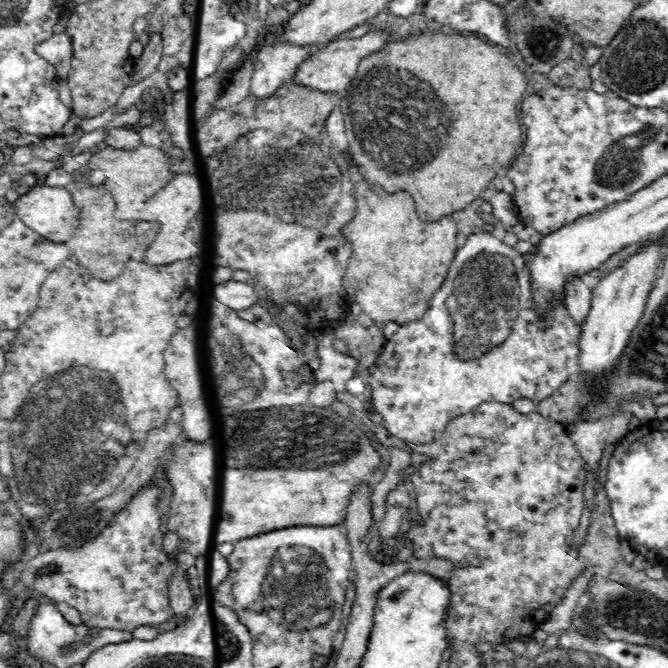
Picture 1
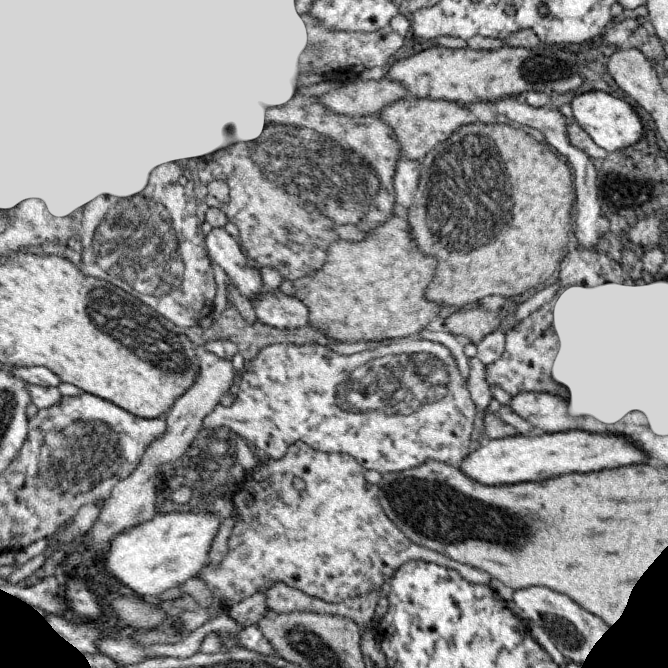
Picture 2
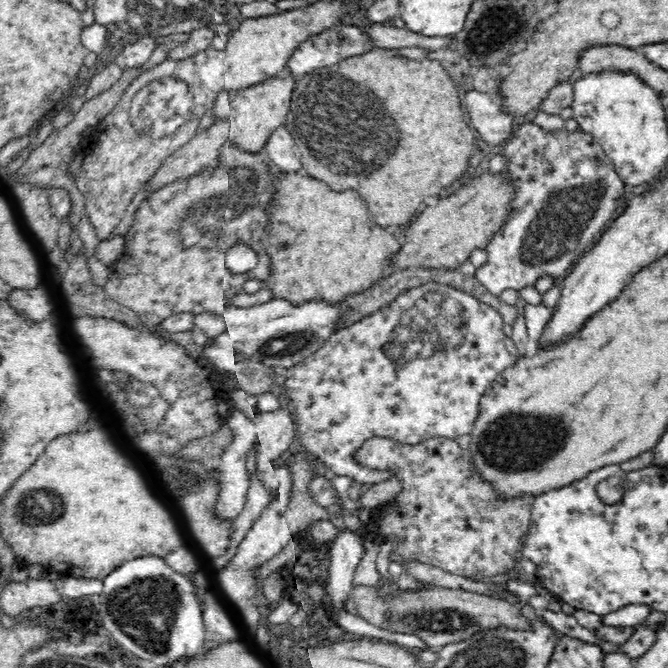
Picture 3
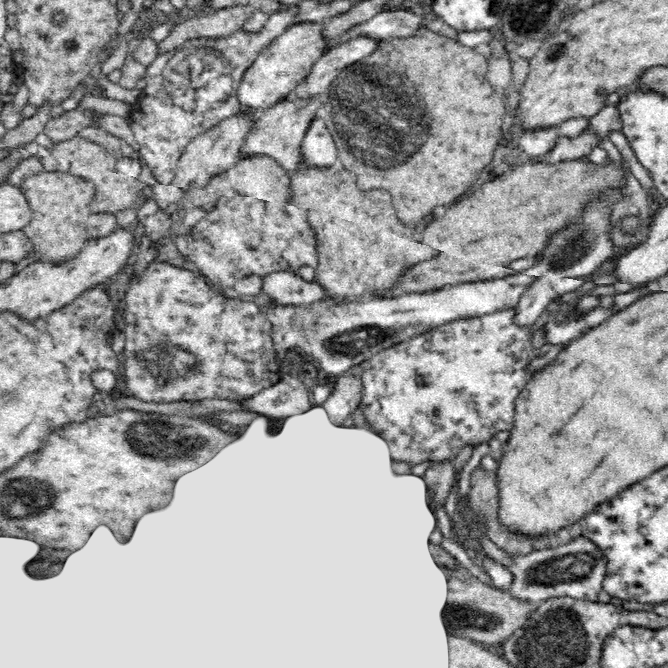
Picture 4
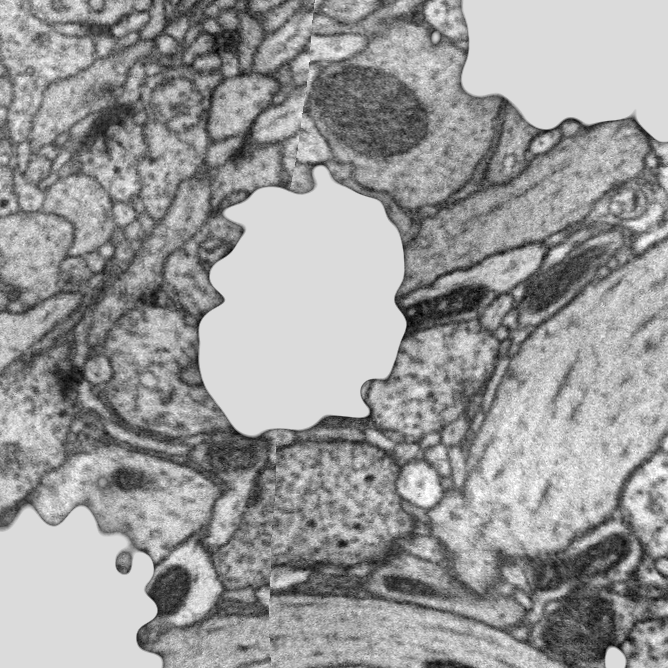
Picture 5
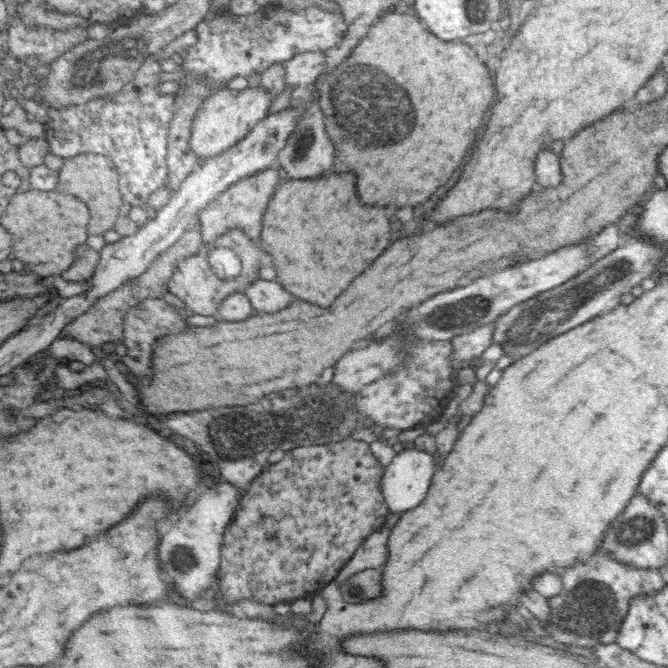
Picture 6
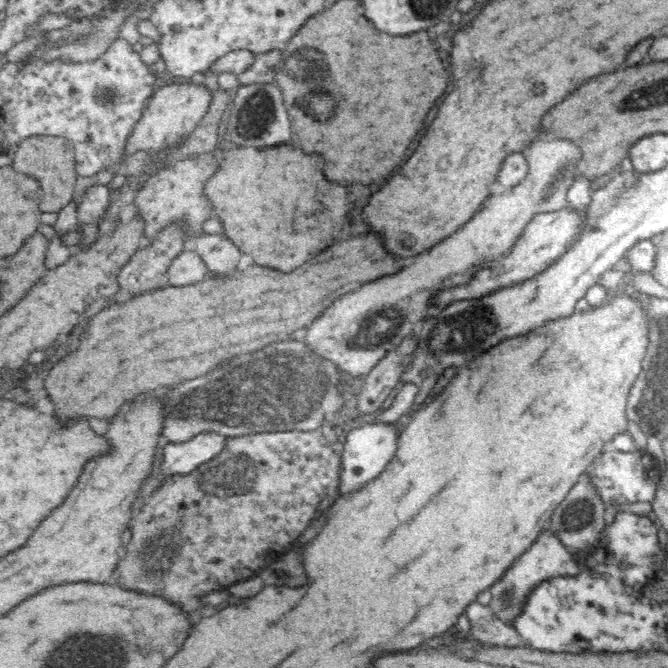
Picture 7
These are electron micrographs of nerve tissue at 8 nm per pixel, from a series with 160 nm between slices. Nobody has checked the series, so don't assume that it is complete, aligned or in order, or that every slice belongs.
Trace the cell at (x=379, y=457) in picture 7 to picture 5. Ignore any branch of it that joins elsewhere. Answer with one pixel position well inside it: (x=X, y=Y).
(x=420, y=481)

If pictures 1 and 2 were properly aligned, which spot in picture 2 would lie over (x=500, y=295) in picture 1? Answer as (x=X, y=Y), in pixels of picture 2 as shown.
(x=417, y=389)

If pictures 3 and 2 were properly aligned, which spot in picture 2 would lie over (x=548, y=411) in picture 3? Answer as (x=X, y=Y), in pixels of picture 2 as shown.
(x=462, y=501)

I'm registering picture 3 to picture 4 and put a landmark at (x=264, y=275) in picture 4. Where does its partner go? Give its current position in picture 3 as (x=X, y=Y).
(x=200, y=307)

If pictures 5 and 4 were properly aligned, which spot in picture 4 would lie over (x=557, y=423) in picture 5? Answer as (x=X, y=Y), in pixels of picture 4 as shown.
(x=571, y=437)

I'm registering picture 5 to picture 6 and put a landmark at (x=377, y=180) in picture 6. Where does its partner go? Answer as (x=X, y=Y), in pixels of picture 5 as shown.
(x=383, y=169)

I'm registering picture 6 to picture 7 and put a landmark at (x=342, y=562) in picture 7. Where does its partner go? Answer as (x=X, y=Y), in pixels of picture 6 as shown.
(x=390, y=564)

